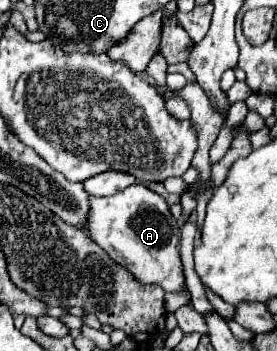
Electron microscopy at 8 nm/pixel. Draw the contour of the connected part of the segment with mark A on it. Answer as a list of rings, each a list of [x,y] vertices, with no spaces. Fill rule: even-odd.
[[[133,184],[107,198],[89,198],[89,218],[81,230],[85,230],[89,238],[109,254],[109,258],[125,266],[137,282],[159,284],[165,292],[185,290],[177,220],[171,216],[167,202],[143,184]]]

